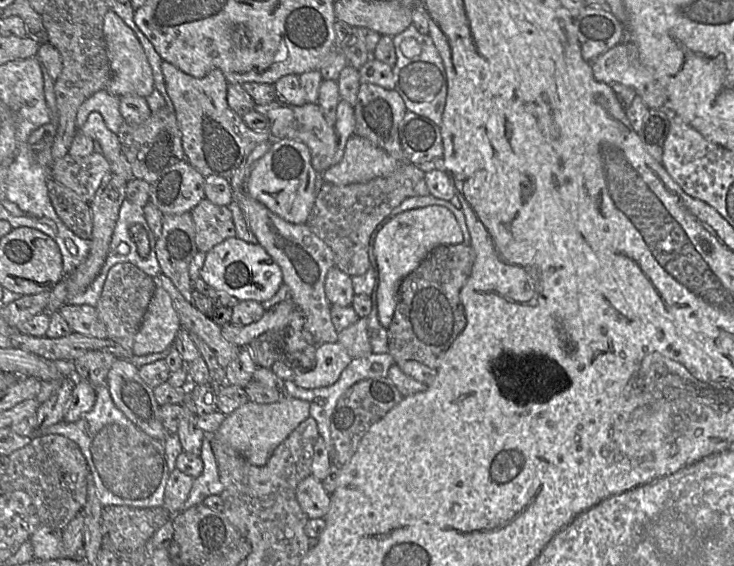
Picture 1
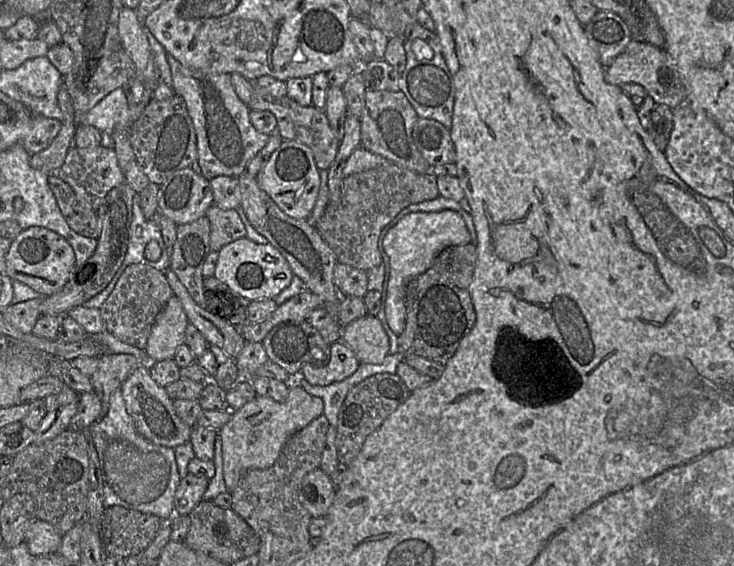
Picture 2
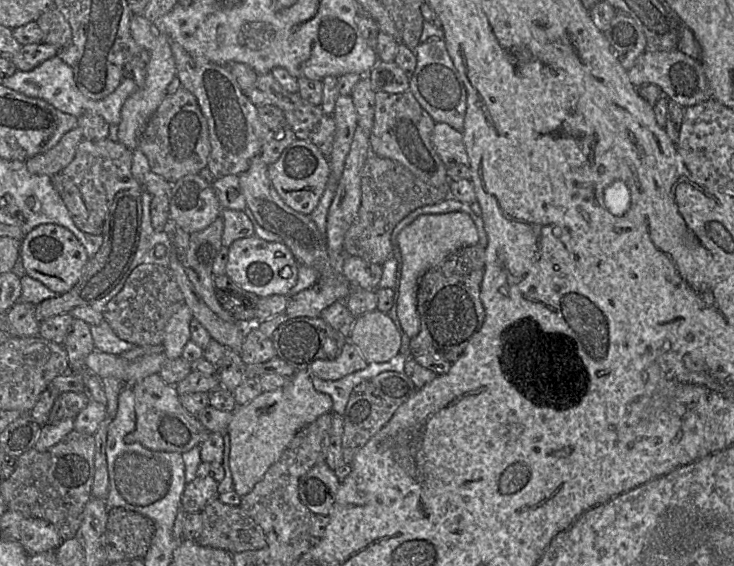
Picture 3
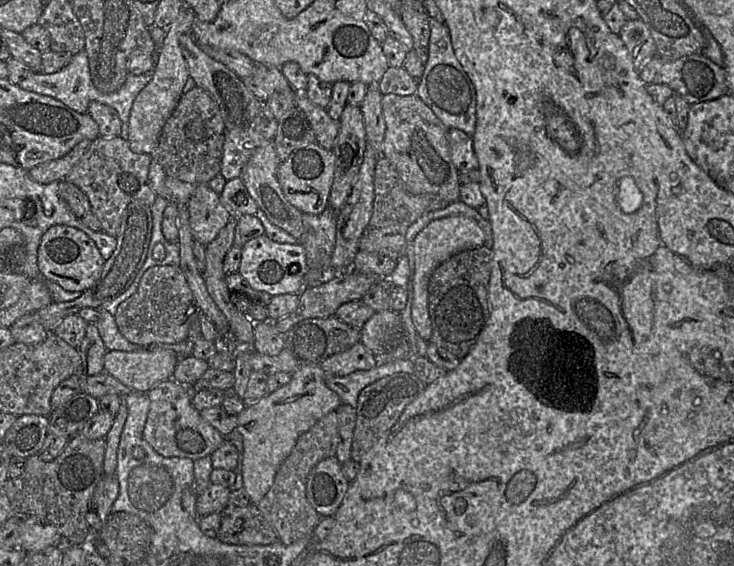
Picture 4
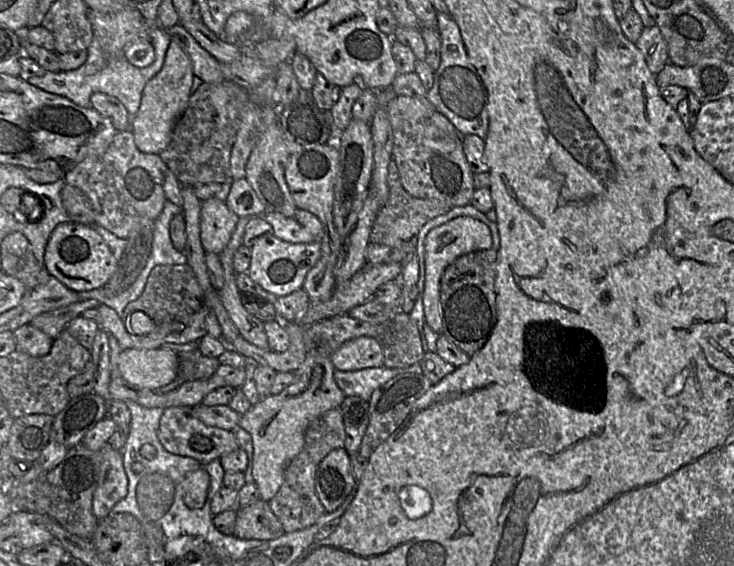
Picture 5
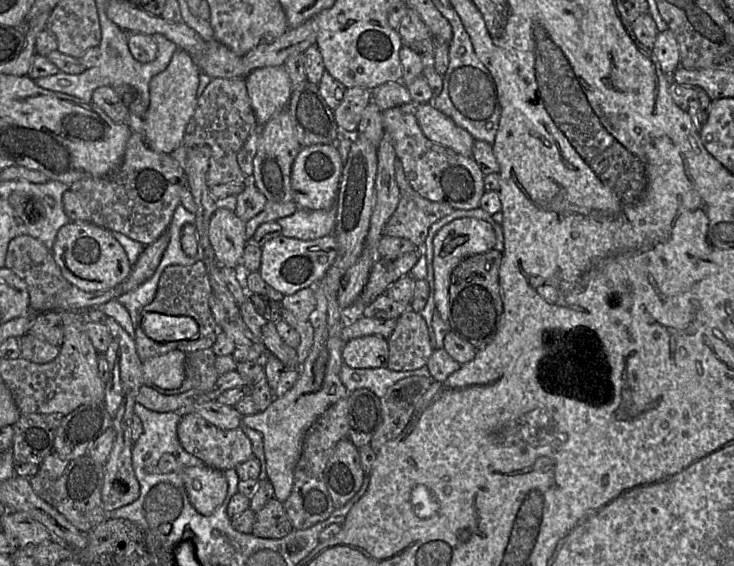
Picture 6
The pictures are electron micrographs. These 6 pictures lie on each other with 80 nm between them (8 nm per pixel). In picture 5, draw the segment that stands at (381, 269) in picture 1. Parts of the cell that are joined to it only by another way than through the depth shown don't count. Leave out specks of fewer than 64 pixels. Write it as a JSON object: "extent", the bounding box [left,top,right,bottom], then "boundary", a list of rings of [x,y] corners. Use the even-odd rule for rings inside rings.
{"extent":[420,216,492,332],"boundary":[[[460,216],[438,227],[433,228],[425,238],[425,276],[426,283],[420,294],[424,307],[425,323],[436,332],[441,331],[442,314],[440,305],[440,280],[447,268],[461,255],[489,249],[492,247],[492,236],[489,227],[473,217]]]}

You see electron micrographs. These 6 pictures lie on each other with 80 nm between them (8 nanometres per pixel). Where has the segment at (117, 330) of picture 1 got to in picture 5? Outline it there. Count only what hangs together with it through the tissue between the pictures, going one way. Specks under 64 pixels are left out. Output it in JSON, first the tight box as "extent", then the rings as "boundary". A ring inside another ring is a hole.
{"extent":[121,264,211,350],"boundary":[[[188,264],[159,265],[148,276],[141,296],[126,305],[121,316],[127,331],[132,334],[133,348],[143,350],[159,349],[158,344],[164,342],[195,342],[207,335],[205,318],[211,310],[205,304],[205,293]],[[136,311],[147,314],[155,323],[153,332],[146,335],[136,335],[127,320]]]}

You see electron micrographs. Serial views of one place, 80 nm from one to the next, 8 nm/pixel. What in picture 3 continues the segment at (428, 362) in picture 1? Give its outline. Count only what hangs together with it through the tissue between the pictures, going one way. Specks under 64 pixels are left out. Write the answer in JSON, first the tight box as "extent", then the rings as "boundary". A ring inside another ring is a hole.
{"extent":[410,246,485,363],"boundary":[[[466,246],[449,254],[419,279],[416,289],[420,329],[410,341],[410,356],[430,354],[453,363],[480,330],[485,309],[480,299],[485,267],[485,247]]]}

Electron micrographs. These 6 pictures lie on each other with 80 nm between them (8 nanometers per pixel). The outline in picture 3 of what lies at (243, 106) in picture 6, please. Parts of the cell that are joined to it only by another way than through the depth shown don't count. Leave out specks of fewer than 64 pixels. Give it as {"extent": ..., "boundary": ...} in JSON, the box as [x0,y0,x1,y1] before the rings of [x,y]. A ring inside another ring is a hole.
{"extent":[138,89,210,182],"boundary":[[[186,89],[168,94],[150,117],[138,142],[150,169],[169,182],[189,174],[199,174],[207,167],[210,154],[208,124],[196,97]]]}

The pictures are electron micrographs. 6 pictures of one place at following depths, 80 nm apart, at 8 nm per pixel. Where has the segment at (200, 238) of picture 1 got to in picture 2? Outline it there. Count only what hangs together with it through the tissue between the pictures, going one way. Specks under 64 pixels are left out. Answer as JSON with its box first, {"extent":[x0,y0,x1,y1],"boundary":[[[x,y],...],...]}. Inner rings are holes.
{"extent":[204,204,246,252],"boundary":[[[213,204],[204,217],[210,223],[212,252],[218,252],[225,245],[246,236],[245,226],[235,209],[223,209]]]}

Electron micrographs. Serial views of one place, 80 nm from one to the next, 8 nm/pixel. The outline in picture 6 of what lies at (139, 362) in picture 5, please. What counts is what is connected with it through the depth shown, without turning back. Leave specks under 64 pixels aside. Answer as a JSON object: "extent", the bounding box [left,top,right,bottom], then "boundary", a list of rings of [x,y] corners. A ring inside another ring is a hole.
{"extent":[142,350,185,389],"boundary":[[[179,350],[146,359],[142,363],[146,386],[161,389],[177,389],[185,380],[185,356]]]}

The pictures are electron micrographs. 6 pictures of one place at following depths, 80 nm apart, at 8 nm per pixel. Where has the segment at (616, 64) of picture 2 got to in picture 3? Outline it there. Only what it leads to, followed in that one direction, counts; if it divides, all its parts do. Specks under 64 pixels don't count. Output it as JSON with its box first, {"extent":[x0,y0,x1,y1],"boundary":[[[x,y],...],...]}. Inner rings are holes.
{"extent":[628,51,712,107],"boundary":[[[650,51],[642,53],[628,69],[631,83],[638,87],[643,84],[658,86],[664,96],[683,107],[696,105],[712,98],[711,89],[701,61],[682,51]]]}

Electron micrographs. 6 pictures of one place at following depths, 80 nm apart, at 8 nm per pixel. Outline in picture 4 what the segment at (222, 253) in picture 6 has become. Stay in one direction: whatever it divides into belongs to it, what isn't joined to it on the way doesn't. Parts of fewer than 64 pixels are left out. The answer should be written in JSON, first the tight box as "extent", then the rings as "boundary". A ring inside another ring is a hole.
{"extent":[187,184,235,245],"boundary":[[[198,184],[187,202],[189,225],[195,241],[207,245],[235,217],[207,184]]]}

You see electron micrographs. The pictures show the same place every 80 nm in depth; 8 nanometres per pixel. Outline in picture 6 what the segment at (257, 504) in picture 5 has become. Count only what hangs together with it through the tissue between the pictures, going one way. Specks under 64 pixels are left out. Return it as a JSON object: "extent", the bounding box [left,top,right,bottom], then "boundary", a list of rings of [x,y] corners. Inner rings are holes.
{"extent":[251,499,293,539],"boundary":[[[272,499],[256,512],[251,534],[265,539],[281,539],[293,530],[283,502]]]}

